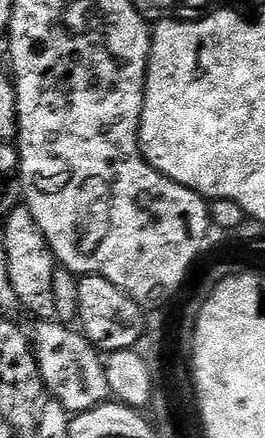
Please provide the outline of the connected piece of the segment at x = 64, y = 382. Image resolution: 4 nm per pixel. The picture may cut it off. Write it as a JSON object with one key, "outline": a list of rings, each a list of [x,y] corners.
{"outline":[[[37,320],[32,324],[33,351],[37,357],[39,372],[43,376],[43,384],[52,401],[63,404],[63,408],[70,416],[82,414],[110,401],[107,372],[102,355],[96,346],[89,343],[80,329],[60,320]]]}

